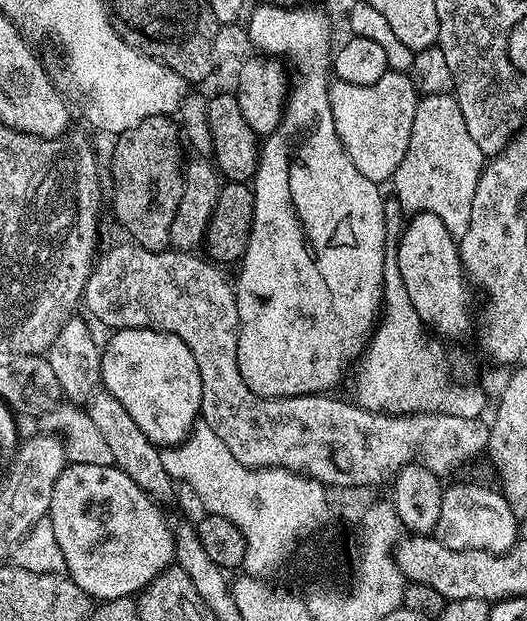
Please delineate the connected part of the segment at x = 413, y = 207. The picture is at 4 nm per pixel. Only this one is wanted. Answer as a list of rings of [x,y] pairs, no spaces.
[[[435,44],[415,52],[408,72],[414,80],[414,88],[422,96],[419,96],[416,116],[412,119],[404,159],[400,159],[400,167],[396,167],[392,178],[394,197],[406,215],[436,215],[436,219],[448,227],[455,239],[461,239],[472,215],[472,195],[476,195],[476,183],[488,159],[480,147],[476,147],[472,135],[468,135],[458,100],[450,94],[454,80],[452,70],[444,60],[444,51]]]

